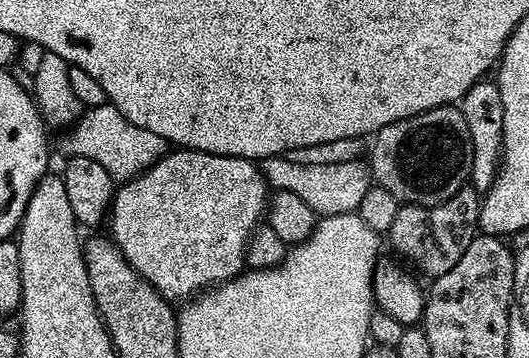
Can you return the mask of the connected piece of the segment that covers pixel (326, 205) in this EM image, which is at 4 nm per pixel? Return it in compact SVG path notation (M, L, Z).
M271 155L268 159L262 160L261 170L264 179L267 180L268 188L294 193L319 217L358 212L365 193L373 186L368 164L360 160L335 165L297 165L296 162L288 161L285 155Z

